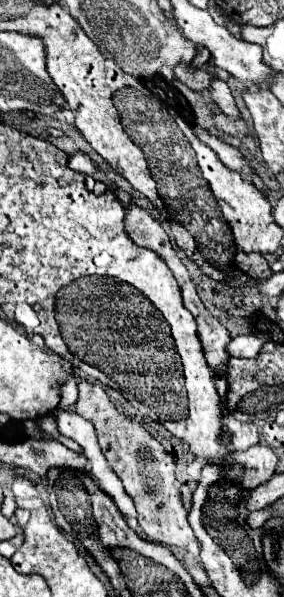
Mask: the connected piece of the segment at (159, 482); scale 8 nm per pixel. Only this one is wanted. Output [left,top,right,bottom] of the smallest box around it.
[74,381,200,555]

